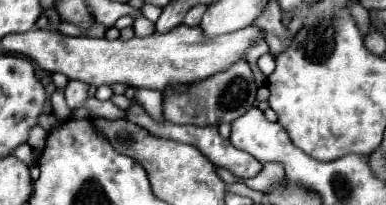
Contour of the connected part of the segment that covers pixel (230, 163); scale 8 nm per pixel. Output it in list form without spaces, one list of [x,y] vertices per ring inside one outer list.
[[[137,101],[125,111],[125,119],[131,121],[131,123],[137,123],[137,125],[141,125],[141,127],[145,127],[145,129],[151,131],[153,135],[167,137],[167,139],[173,139],[173,141],[179,141],[179,143],[195,145],[195,147],[197,147],[205,157],[209,157],[217,167],[223,167],[223,169],[231,171],[231,173],[233,173],[235,177],[239,177],[239,179],[251,179],[251,177],[255,177],[255,175],[263,169],[263,165],[261,165],[255,157],[251,157],[247,151],[235,149],[229,139],[223,139],[223,137],[219,135],[219,129],[217,129],[217,127],[211,127],[211,125],[205,125],[205,127],[199,127],[199,125],[175,125],[175,123],[171,123],[171,121],[167,121],[167,119],[157,121],[157,119],[153,119]]]

